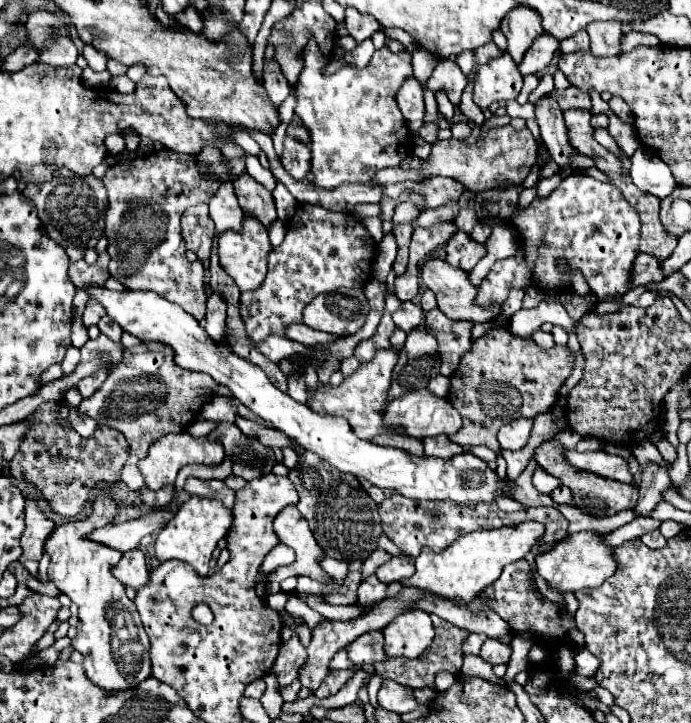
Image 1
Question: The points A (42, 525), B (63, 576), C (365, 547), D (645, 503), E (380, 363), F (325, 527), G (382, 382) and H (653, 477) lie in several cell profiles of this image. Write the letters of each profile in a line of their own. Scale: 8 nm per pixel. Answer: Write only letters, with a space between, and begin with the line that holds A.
A
B
C F
D H
E G

